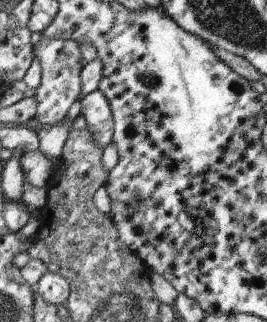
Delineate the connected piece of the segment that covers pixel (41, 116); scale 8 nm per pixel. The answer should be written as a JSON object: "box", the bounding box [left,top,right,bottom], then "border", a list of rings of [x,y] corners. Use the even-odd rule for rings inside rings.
{"box":[33,37,84,127],"border":[[[44,37],[36,44],[33,54],[38,58],[42,68],[40,85],[33,96],[37,102],[34,124],[36,127],[52,127],[67,116],[69,108],[79,98],[79,90],[83,88],[84,58],[82,50],[77,41]]]}

